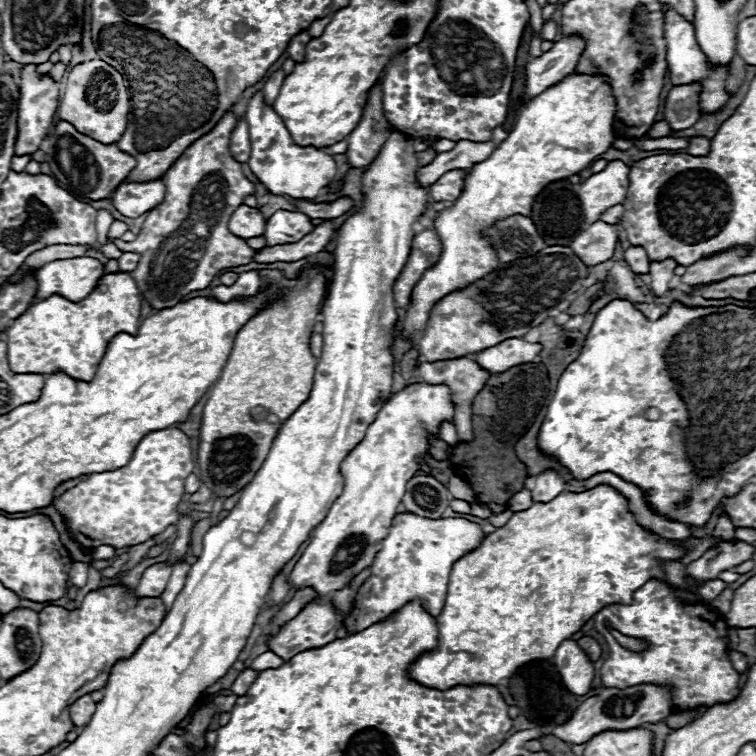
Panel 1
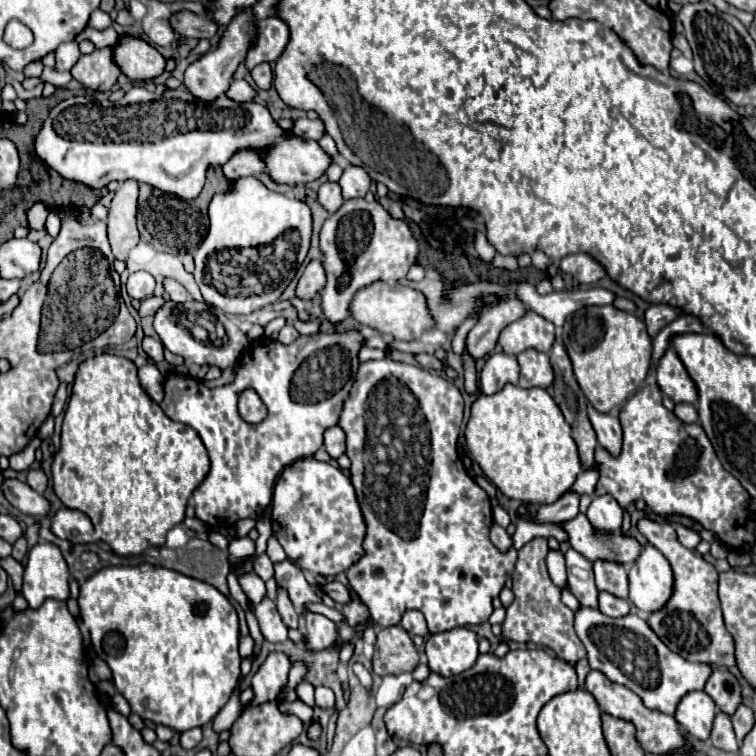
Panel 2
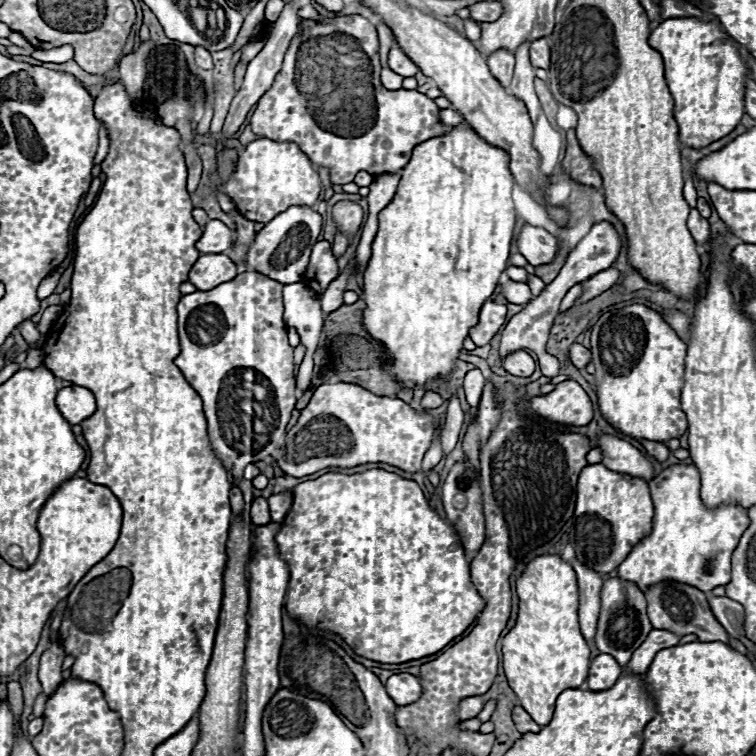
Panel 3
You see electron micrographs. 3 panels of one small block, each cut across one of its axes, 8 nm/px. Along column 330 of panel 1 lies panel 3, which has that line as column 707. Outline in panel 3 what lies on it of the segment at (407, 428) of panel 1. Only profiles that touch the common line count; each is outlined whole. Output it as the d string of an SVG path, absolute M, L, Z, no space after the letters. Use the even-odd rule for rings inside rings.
M674 464L664 468L652 482L654 500L652 530L632 546L626 560L618 566L618 576L638 584L640 590L660 580L680 580L702 592L726 586L730 580L730 558L740 536L750 526L748 510L738 504L708 508L700 498L700 472L694 464Z

